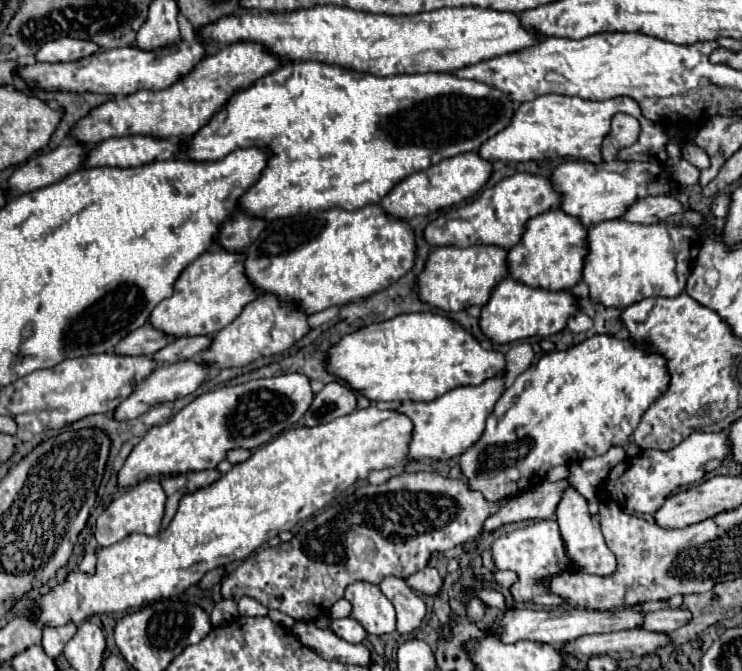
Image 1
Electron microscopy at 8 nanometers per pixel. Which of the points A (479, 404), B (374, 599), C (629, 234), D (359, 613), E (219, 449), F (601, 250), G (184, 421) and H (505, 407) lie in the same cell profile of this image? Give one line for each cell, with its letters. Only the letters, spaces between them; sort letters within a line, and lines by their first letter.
A
B D
C F
E G
H

